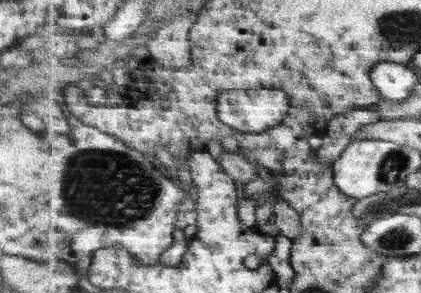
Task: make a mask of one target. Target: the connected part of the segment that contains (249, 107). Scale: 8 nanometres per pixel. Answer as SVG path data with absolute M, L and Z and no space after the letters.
M229 89L221 92L218 99L217 114L231 130L257 134L267 132L279 126L288 116L291 108L290 96L284 90L262 89Z

